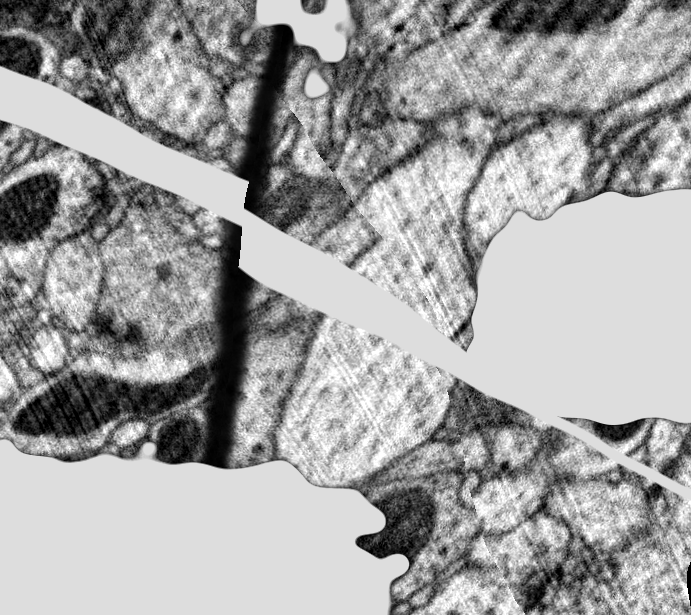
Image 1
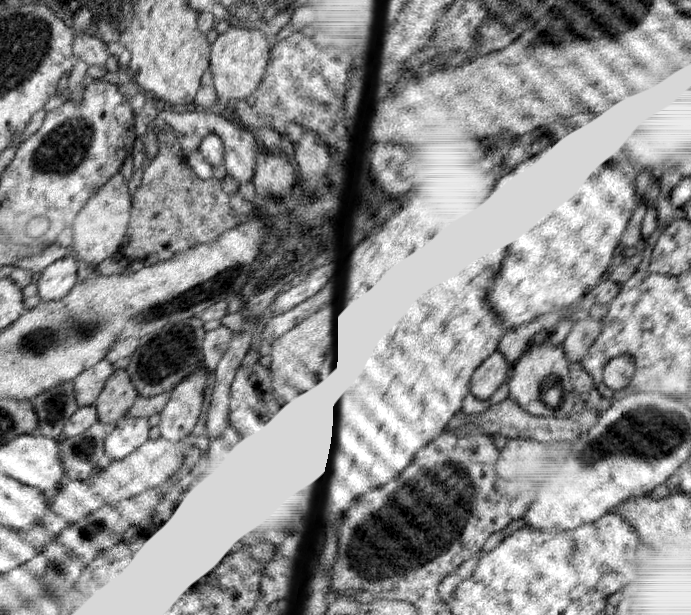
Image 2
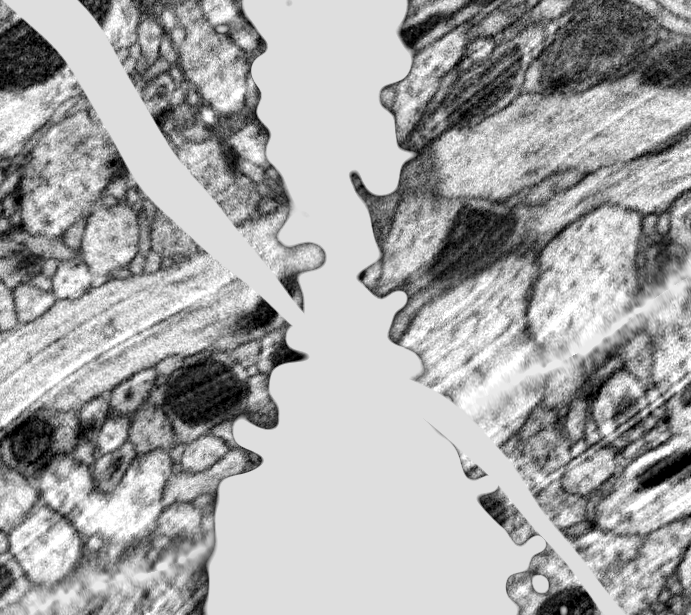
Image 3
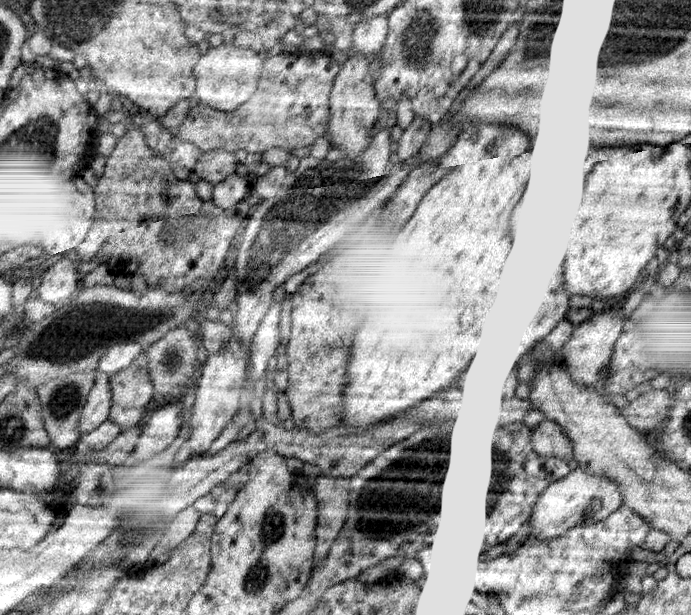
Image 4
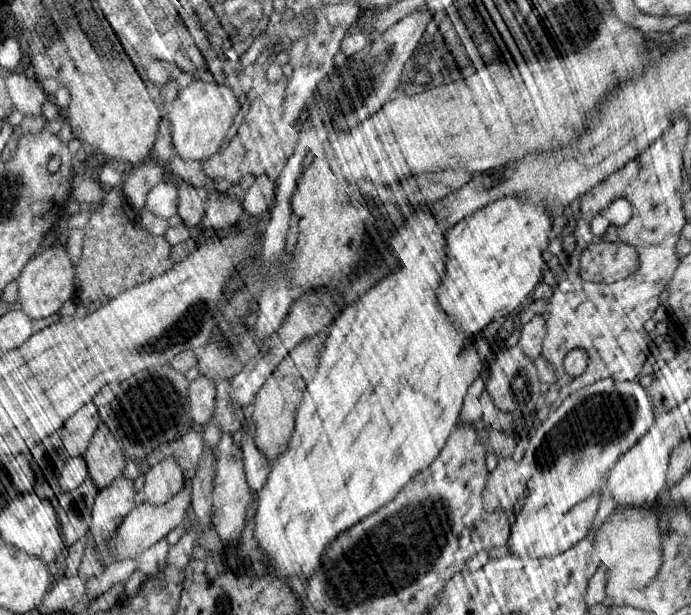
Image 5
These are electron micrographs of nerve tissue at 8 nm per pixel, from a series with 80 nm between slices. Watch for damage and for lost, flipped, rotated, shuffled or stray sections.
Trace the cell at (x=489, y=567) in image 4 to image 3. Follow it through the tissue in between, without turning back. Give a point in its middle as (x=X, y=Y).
(x=549, y=612)

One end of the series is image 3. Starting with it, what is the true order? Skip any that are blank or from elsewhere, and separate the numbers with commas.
3, 5, 2, 1, 4

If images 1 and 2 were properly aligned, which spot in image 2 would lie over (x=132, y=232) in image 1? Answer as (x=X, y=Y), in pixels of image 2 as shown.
(x=159, y=169)

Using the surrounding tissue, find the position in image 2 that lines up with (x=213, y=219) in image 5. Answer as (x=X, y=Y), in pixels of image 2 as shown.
(x=264, y=171)

